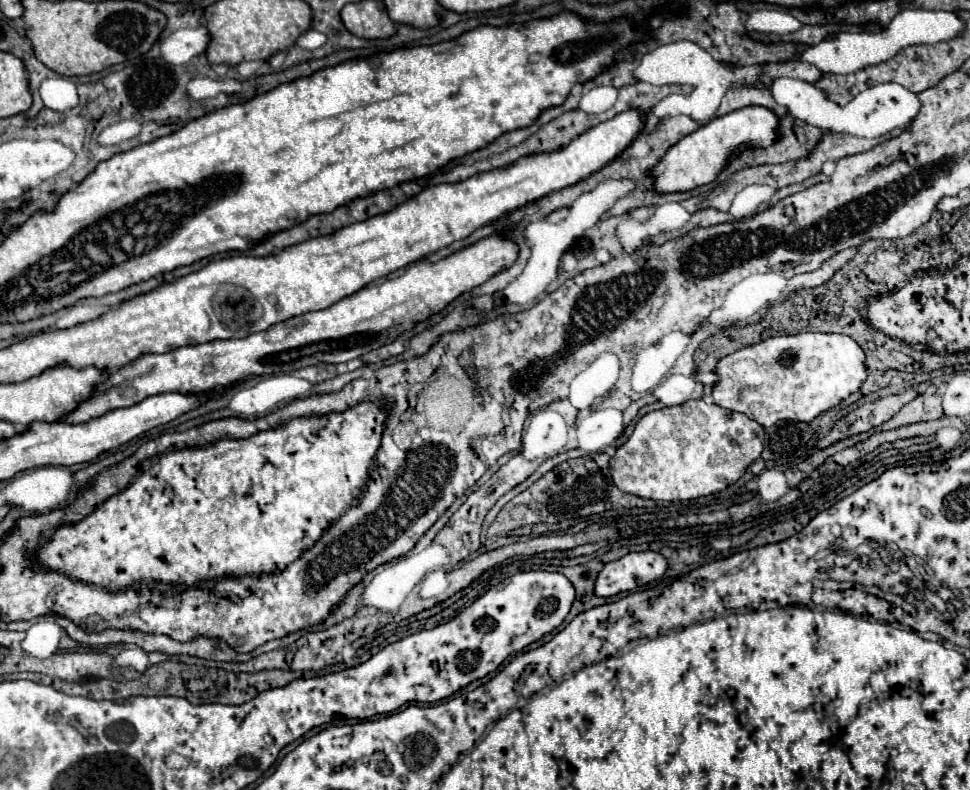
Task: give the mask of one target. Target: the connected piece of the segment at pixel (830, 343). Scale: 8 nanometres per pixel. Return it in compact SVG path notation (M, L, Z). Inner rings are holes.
M796 333L796 335L778 335L768 337L756 345L748 345L722 357L716 363L718 381L712 387L712 399L716 405L744 413L746 417L758 421L762 427L772 427L776 421L802 421L810 423L822 411L834 407L850 393L858 391L866 379L864 351L848 335L836 333Z

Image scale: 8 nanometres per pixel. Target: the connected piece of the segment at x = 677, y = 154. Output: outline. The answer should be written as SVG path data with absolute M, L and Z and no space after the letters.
M744 107L728 115L714 117L704 127L686 135L674 147L668 149L664 159L650 171L654 185L660 193L690 191L694 187L712 183L716 175L726 167L726 161L742 147L768 147L776 139L776 115L766 107Z

